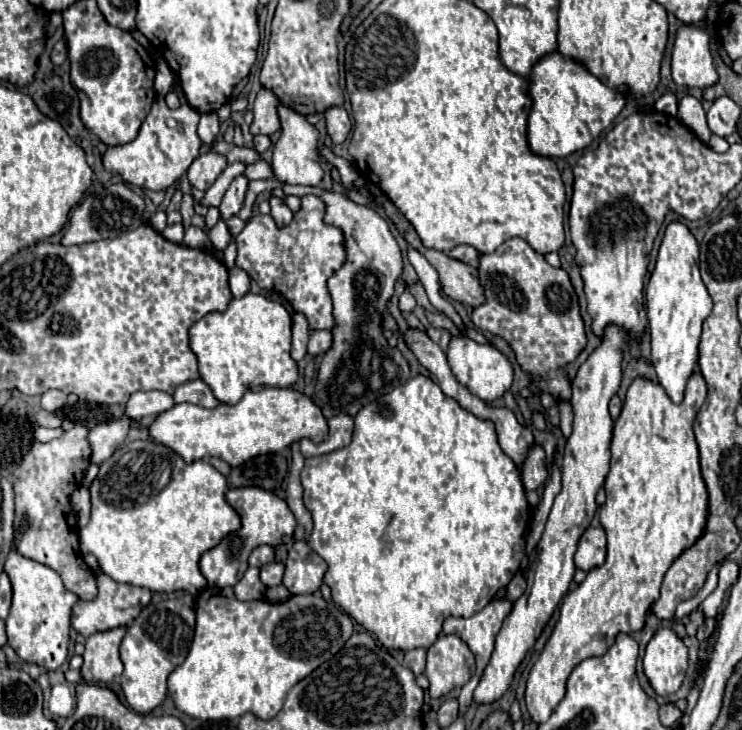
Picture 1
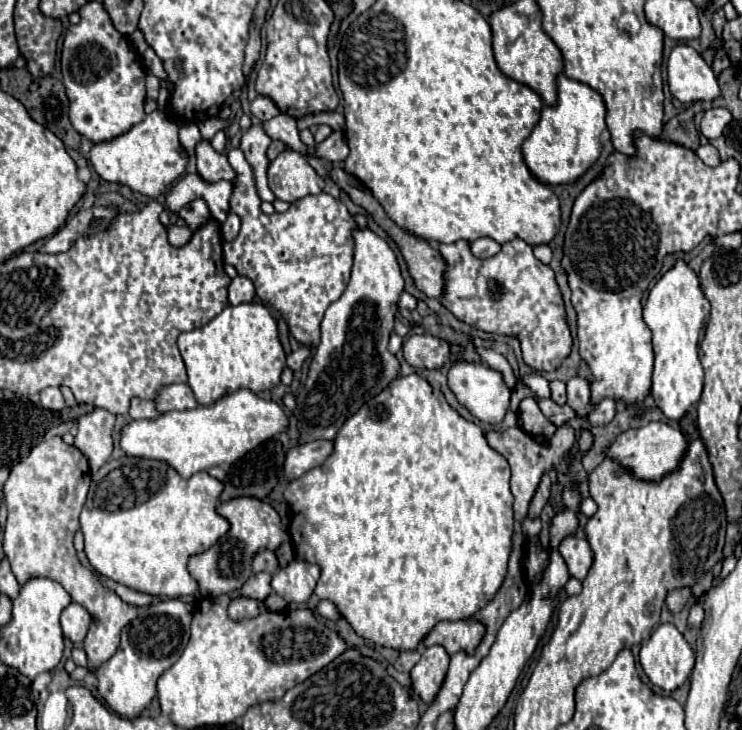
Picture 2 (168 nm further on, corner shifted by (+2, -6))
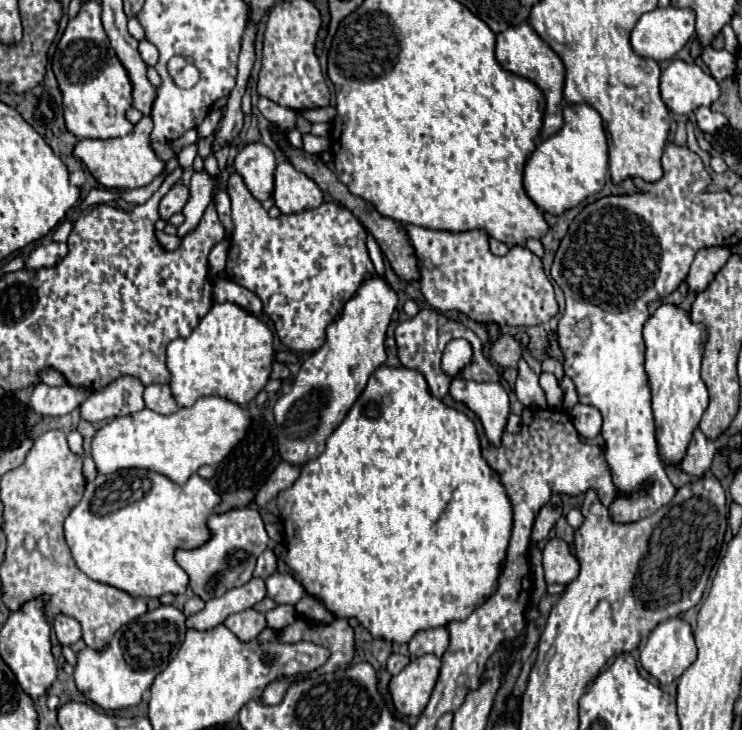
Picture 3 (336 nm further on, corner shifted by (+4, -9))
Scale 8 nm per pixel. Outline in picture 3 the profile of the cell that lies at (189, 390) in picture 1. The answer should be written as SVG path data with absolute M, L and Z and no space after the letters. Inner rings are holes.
M150 384L144 388L144 402L146 408L158 412L158 414L172 414L180 406L176 406L176 400L172 398L168 384Z

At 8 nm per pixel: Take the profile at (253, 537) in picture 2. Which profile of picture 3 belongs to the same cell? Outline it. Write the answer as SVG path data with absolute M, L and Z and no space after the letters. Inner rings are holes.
M234 508L226 514L212 514L206 522L210 530L208 542L192 550L176 550L174 560L184 568L190 578L190 588L204 602L224 594L230 588L244 586L254 572L256 558L268 548L268 534L256 508ZM248 554L248 556L242 556Z

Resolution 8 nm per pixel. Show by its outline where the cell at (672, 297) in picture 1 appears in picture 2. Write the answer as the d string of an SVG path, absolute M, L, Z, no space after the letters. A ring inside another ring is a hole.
M682 259L666 271L650 289L644 305L644 323L652 331L654 343L654 375L652 395L662 413L678 421L690 407L694 407L702 393L704 369L700 365L698 347L704 339L704 329L710 317L710 301L704 297L698 275Z

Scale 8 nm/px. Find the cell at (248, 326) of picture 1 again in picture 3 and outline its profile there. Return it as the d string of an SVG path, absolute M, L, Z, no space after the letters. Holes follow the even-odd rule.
M214 302L188 338L176 338L166 348L172 396L178 406L192 406L202 396L220 396L244 406L270 380L272 354L272 332L258 316L230 302Z

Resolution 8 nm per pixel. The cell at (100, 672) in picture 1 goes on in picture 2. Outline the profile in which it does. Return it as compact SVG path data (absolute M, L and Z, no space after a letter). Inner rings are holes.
M60 437L38 443L22 463L12 467L4 483L4 501L8 507L4 553L20 585L30 577L54 579L66 589L72 601L90 611L94 623L84 639L84 651L88 655L88 671L94 671L114 655L120 645L120 631L126 623L136 619L138 607L124 603L116 593L102 587L76 557L72 539L80 527L78 515L86 501L88 487L90 467L78 447L66 445Z

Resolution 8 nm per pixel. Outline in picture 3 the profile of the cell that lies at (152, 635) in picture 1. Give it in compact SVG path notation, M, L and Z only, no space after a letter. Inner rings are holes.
M158 606L152 612L142 614L130 624L122 626L112 642L100 652L92 648L80 650L78 662L74 666L76 688L102 710L120 710L126 706L136 706L142 700L142 694L150 688L156 674L172 662L180 642L186 634L186 616L174 606Z

